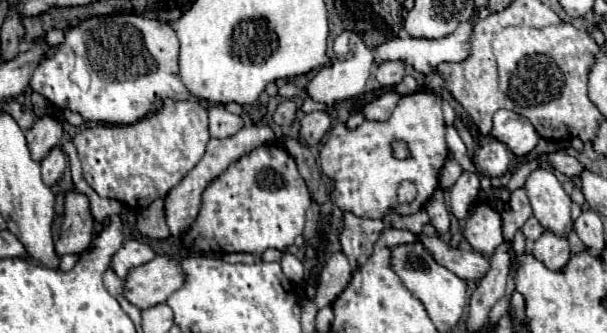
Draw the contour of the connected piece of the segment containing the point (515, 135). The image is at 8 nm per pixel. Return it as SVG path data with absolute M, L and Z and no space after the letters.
M507 109L495 113L491 137L509 145L509 149L519 157L533 151L539 143L539 135L533 125L525 117Z

